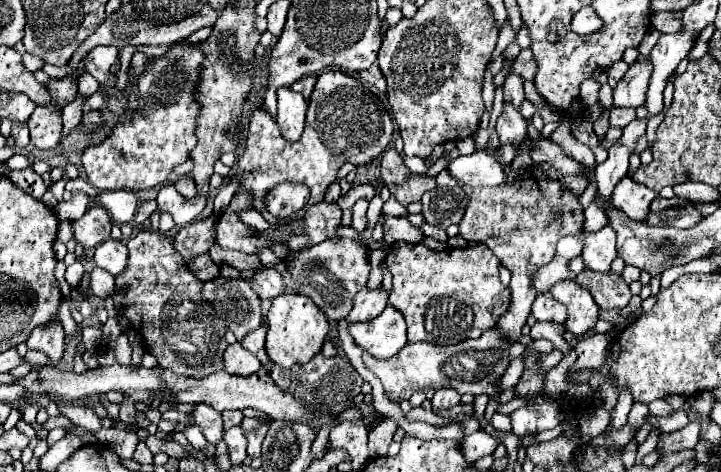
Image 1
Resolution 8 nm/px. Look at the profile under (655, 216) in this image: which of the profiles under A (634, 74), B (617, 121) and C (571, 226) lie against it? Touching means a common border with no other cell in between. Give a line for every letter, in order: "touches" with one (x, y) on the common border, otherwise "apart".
A: apart
B: apart
C: apart

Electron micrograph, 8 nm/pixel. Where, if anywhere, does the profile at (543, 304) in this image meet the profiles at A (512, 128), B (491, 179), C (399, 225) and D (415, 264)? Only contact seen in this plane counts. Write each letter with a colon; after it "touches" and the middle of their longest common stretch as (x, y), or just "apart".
A: apart
B: apart
C: apart
D: apart

